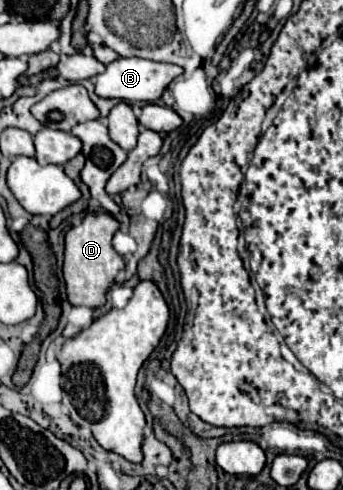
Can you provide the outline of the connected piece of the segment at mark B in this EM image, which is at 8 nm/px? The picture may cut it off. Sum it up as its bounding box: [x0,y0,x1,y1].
[94,58,184,102]

